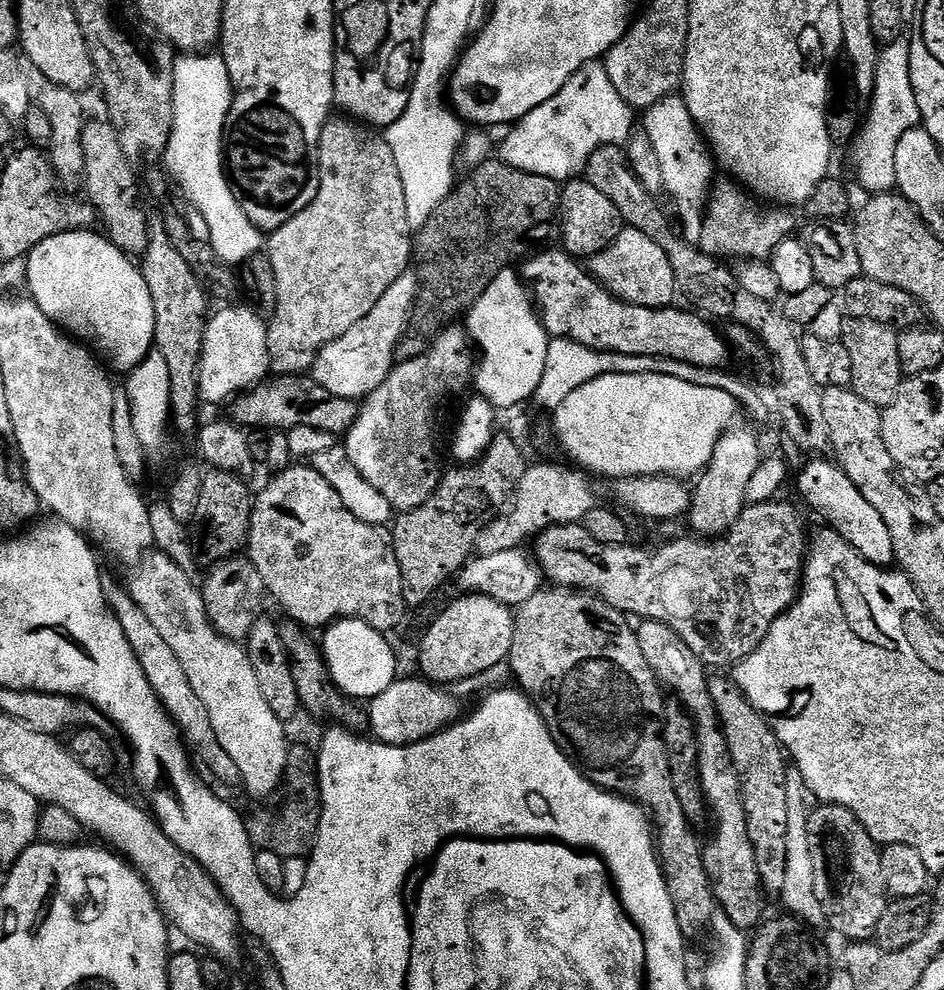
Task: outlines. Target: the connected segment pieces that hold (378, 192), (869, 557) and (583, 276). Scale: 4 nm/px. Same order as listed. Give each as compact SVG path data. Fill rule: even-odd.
M340 118L344 120L329 119L325 124L322 134L320 135L320 144L316 147L316 169L318 170L318 194L314 194L314 202L310 202L310 206L306 206L306 210L302 210L298 214L294 214L294 218L290 218L290 222L286 222L278 229L277 232L271 233L266 240L266 255L270 258L270 262L274 266L274 278L278 278L278 302L276 303L276 312L267 321L269 332L269 352L270 352L270 368L277 376L299 376L301 374L311 373L314 362L318 358L318 354L330 342L334 342L338 338L342 338L342 334L346 334L346 330L350 330L350 326L358 326L358 322L362 322L362 318L366 318L366 314L370 314L370 310L374 310L374 306L378 306L378 298L382 298L382 294L386 294L386 290L390 290L390 286L394 286L394 282L398 282L398 278L403 272L409 271L410 265L414 260L414 230L406 222L406 190L402 190L402 177L398 175L398 166L394 163L394 154L390 151L387 139L379 131L373 130L371 127L365 126L351 118Z
M812 458L800 472L796 480L796 488L800 496L824 519L827 527L833 528L866 562L876 564L879 568L888 568L896 559L894 542L890 542L890 530L886 530L886 522L882 522L882 514L862 498L858 486L850 482L850 478L839 464L828 458Z
M559 247L549 252L540 252L537 256L529 255L523 261L522 280L530 293L535 311L540 317L549 337L570 338L590 346L590 350L602 350L614 354L638 354L654 358L674 358L674 362L690 362L703 368L723 369L730 357L730 345L724 339L721 329L711 328L709 321L695 311L683 312L677 306L666 308L647 308L626 303L609 292L579 259L573 258Z

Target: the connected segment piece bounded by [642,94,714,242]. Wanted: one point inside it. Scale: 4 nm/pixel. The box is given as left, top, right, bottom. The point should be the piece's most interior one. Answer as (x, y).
(684, 155)

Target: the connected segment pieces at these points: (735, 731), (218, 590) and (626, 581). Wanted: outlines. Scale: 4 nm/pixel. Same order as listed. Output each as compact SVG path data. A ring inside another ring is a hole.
M716 674L708 681L708 689L710 690L710 698L714 698L714 706L716 713L720 719L720 727L724 730L724 737L726 738L726 746L730 746L730 758L734 762L734 770L738 774L738 782L742 786L742 806L746 806L746 830L750 830L750 846L754 846L754 862L758 862L758 878L761 884L764 885L765 893L769 897L774 898L780 896L780 891L786 886L786 834L788 833L788 824L794 819L794 812L788 805L788 768L790 772L790 760L786 755L783 746L780 744L780 739L774 734L774 730L768 725L768 717L764 713L759 712L753 704L746 698L746 694L742 694L742 690L737 686L735 679L728 680L724 674Z
M237 554L209 567L206 574L208 577L204 584L202 580L200 593L206 602L206 614L214 630L218 630L218 634L222 634L227 640L247 641L250 630L254 630L254 622L261 619L263 612L260 611L264 608L264 600L266 601L262 574L258 574L258 566L254 566L247 555Z
M777 498L761 504L748 504L743 514L734 522L732 529L725 532L722 538L697 538L692 534L687 535L682 537L681 540L672 540L669 544L660 544L657 548L632 548L631 543L606 546L602 542L590 538L590 534L585 530L583 523L553 524L551 528L535 537L534 560L535 563L540 565L545 581L551 582L555 587L578 588L581 592L590 592L593 596L601 596L607 604L614 606L614 610L624 613L629 618L662 622L662 626L670 626L670 630L674 630L674 634L678 634L678 638L682 638L682 642L686 642L686 646L690 646L690 650L694 650L694 654L698 654L700 660L709 669L728 670L742 663L750 654L754 654L754 650L758 650L762 638L766 638L770 626L774 626L774 622L780 615L787 612L796 603L796 597L802 583L804 561L810 547L810 532L809 529L804 529L804 520L800 517L799 510L794 505L787 504L784 498Z

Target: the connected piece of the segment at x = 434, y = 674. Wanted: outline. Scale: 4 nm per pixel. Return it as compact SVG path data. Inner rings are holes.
M460 594L453 604L448 604L440 612L440 617L429 626L420 640L420 672L423 679L436 686L451 686L466 678L474 678L482 674L482 670L490 670L490 666L505 663L510 654L510 642L514 642L513 609L489 596L479 594Z

